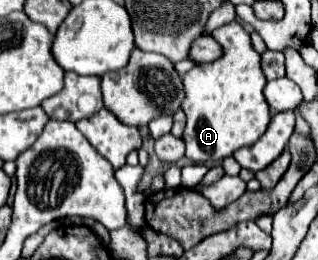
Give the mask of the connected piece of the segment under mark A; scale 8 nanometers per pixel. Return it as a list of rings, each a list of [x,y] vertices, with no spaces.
[[[229,22],[211,32],[213,38],[223,46],[223,56],[211,64],[197,64],[183,76],[185,100],[183,112],[187,126],[183,142],[187,146],[185,156],[191,162],[219,162],[233,156],[243,146],[255,144],[271,122],[271,110],[263,96],[267,78],[261,70],[261,56],[255,52],[249,34],[239,22]]]

